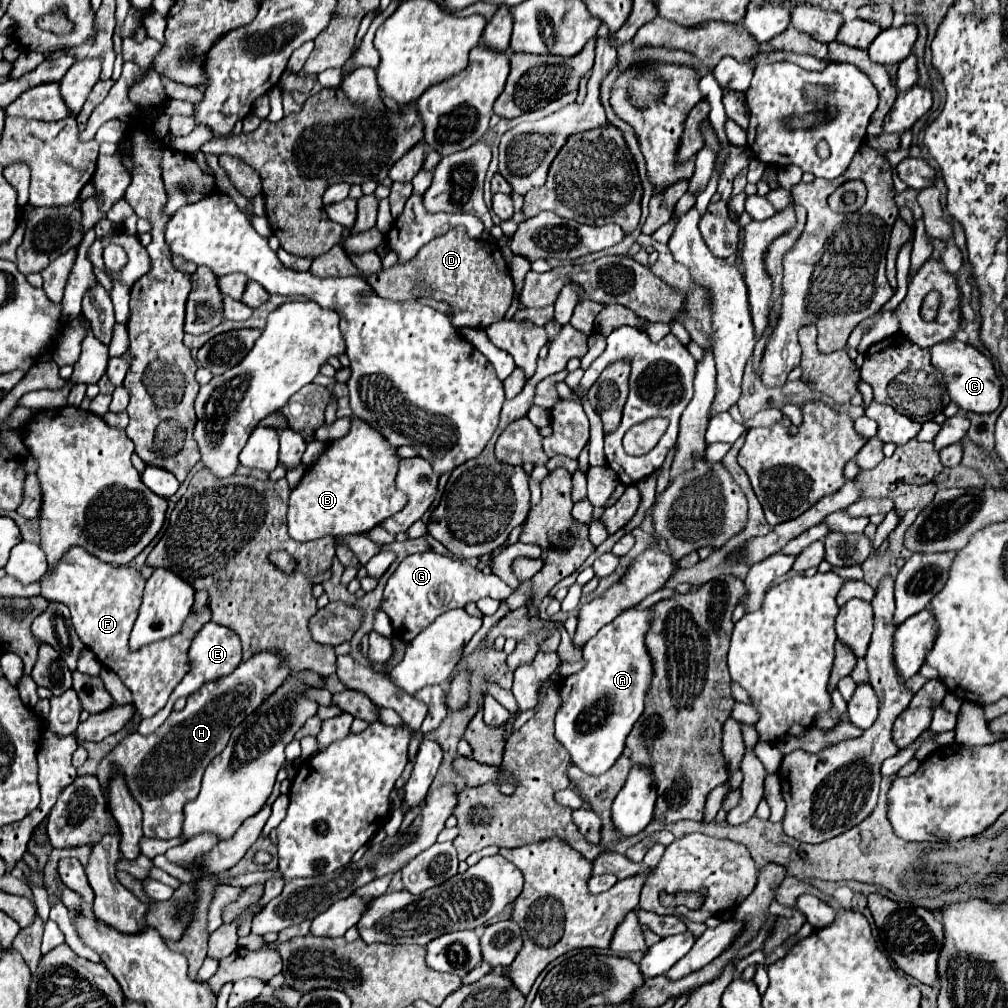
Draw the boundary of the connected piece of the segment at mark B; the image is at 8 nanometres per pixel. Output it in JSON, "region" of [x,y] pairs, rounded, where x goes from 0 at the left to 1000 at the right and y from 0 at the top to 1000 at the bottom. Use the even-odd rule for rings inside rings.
{"region":[[[351,414],[347,430],[325,441],[288,491],[286,529],[290,535],[310,537],[323,531],[363,529],[403,501],[403,491],[391,483],[397,453],[377,434],[365,420]]]}

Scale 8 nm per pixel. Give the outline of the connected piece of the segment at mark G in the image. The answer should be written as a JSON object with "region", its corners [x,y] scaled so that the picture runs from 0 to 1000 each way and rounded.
{"region":[[[421,547],[421,549],[409,549],[405,551],[403,555],[399,555],[399,559],[393,563],[393,566],[387,570],[385,578],[383,578],[383,584],[381,584],[381,592],[379,592],[379,604],[385,608],[387,616],[389,616],[389,622],[391,626],[397,626],[397,634],[399,636],[409,636],[419,624],[423,624],[433,612],[437,612],[438,608],[446,606],[446,604],[452,604],[452,602],[460,602],[462,598],[466,596],[474,596],[478,592],[488,592],[488,594],[502,594],[504,590],[508,588],[508,582],[504,582],[494,570],[486,568],[482,570],[480,566],[472,564],[472,563],[466,563],[458,557],[450,557],[442,551],[435,551],[431,547]]]}

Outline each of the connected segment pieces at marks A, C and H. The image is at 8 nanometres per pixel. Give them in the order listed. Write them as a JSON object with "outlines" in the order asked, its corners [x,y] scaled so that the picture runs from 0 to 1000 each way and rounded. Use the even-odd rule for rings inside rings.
{"outlines":[[[[627,604],[599,620],[577,644],[581,660],[558,676],[552,733],[579,767],[597,769],[611,757],[619,745],[621,729],[639,705],[639,689],[647,668],[645,650],[639,642],[645,612],[643,604]]],[[[948,334],[942,338],[935,338],[923,344],[925,364],[933,366],[937,372],[937,380],[944,400],[948,400],[956,408],[966,410],[984,410],[992,402],[992,378],[988,376],[988,368],[982,356],[978,356],[968,344],[950,338]]],[[[260,646],[254,648],[254,652],[240,656],[230,670],[226,672],[218,672],[216,676],[208,676],[204,680],[200,680],[194,688],[190,688],[187,691],[187,697],[181,705],[171,705],[167,709],[167,713],[149,729],[139,729],[139,727],[129,727],[127,731],[123,731],[115,743],[105,749],[101,753],[101,757],[97,759],[97,773],[105,785],[105,775],[109,773],[109,759],[115,757],[119,759],[119,763],[125,769],[127,781],[131,785],[131,789],[135,791],[135,795],[139,797],[141,805],[143,805],[143,828],[147,830],[159,830],[159,832],[173,832],[179,830],[181,826],[181,803],[187,795],[196,791],[198,785],[198,777],[200,777],[200,769],[202,763],[206,761],[206,757],[224,741],[232,721],[236,721],[248,707],[252,707],[272,686],[274,682],[280,680],[280,676],[286,672],[288,664],[282,660],[280,652],[276,648],[270,646]]]]}

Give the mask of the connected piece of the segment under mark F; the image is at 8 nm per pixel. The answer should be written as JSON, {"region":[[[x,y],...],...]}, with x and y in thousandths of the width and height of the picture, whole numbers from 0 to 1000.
{"region":[[[71,543],[67,549],[63,549],[63,553],[60,553],[52,566],[46,566],[46,570],[40,574],[40,582],[40,590],[65,598],[69,602],[71,620],[77,632],[85,642],[89,642],[89,646],[93,646],[101,660],[109,662],[119,670],[121,678],[131,686],[133,699],[141,711],[151,711],[157,703],[165,699],[173,682],[188,666],[185,646],[190,638],[190,632],[204,616],[208,616],[206,602],[200,604],[196,610],[188,608],[177,630],[155,636],[151,640],[141,642],[137,648],[131,648],[127,642],[127,630],[137,610],[143,574],[135,564],[109,563],[107,559],[97,557],[81,543]]]}

